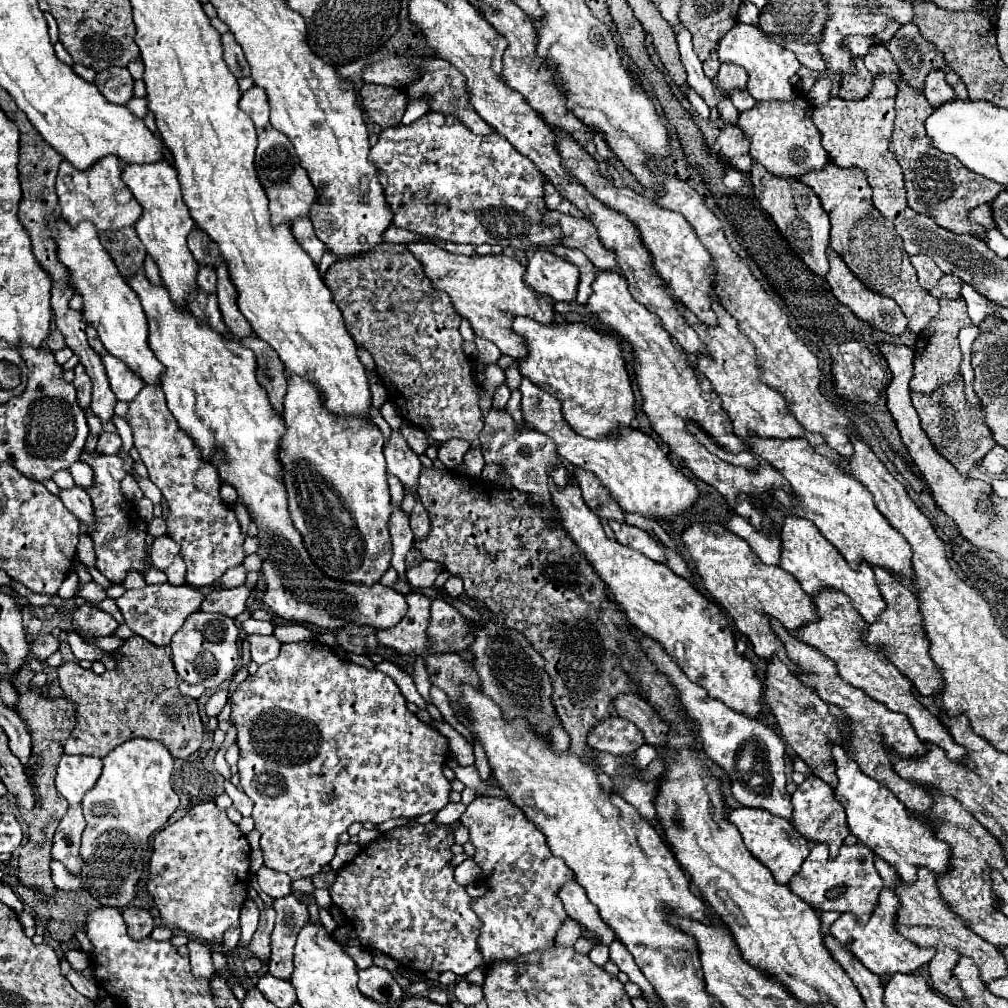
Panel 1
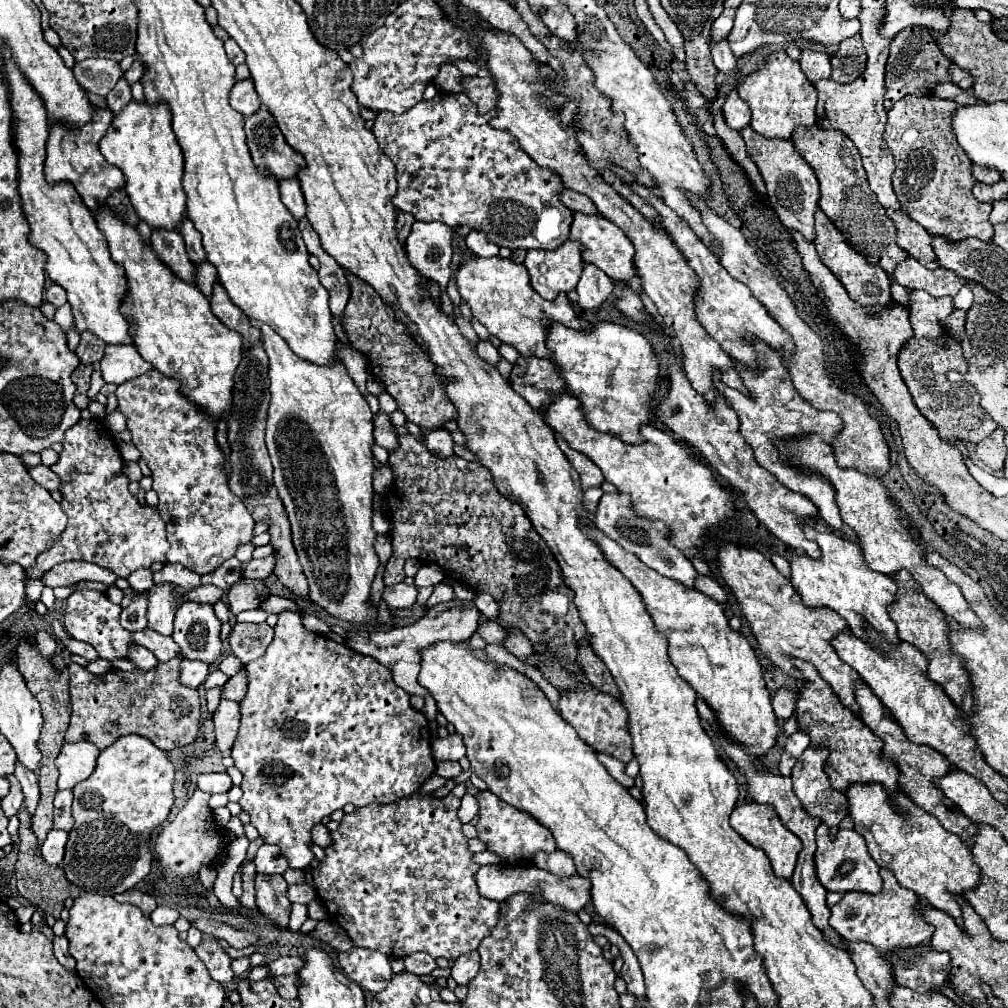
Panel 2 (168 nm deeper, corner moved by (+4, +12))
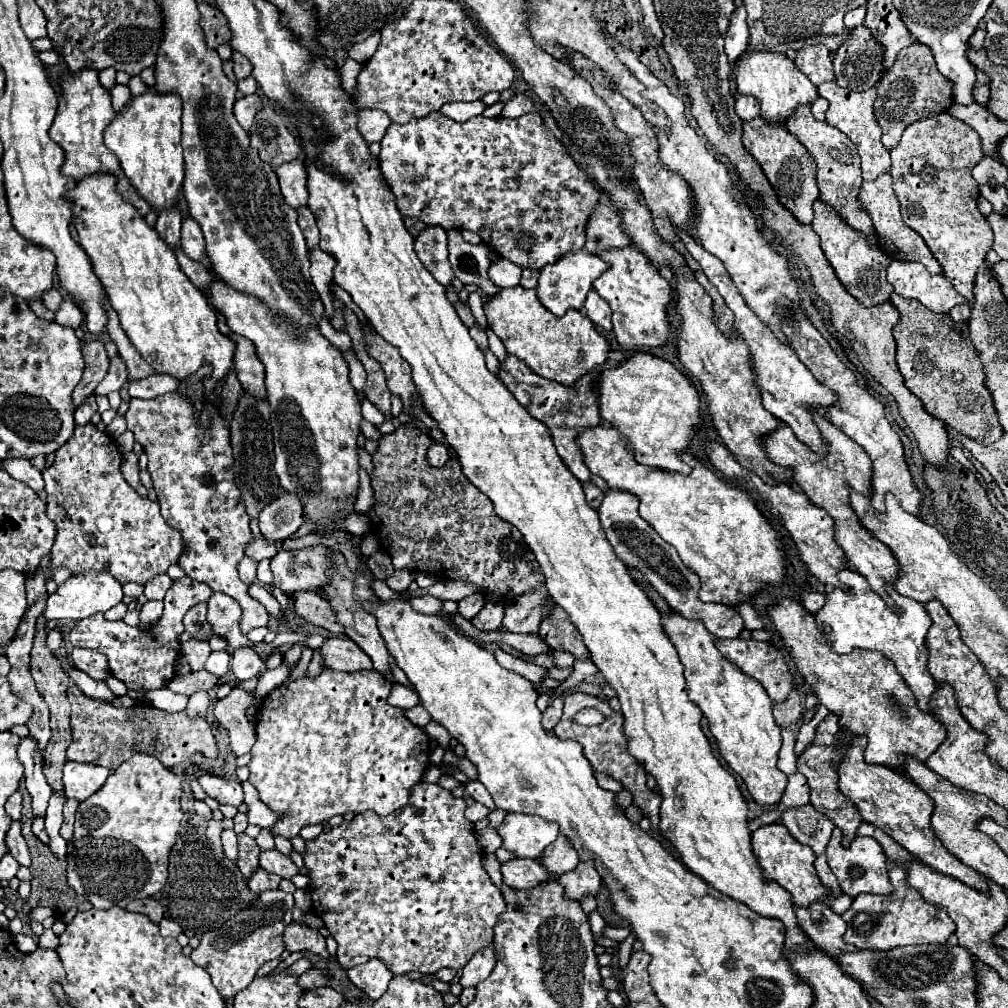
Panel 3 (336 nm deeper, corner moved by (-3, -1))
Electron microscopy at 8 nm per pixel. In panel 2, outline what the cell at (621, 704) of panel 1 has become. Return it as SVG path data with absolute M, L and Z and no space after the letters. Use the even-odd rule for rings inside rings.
M581 646L581 652L579 652L579 664L587 676L587 680L591 682L593 688L605 692L605 694L611 694L615 698L621 696L621 692L617 690L617 682L613 682L613 676L609 672L609 668L603 664L603 660L593 652L593 648L587 648L587 646Z

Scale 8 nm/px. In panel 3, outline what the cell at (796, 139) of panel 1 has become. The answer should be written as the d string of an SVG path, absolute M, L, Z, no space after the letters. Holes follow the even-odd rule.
M752 49L752 51L746 51L742 57L738 57L736 85L738 85L738 93L754 95L760 101L762 117L770 123L784 123L788 115L796 111L796 107L804 103L814 103L814 99L818 99L816 85L794 67L792 59L788 59L786 53L778 53L778 51Z

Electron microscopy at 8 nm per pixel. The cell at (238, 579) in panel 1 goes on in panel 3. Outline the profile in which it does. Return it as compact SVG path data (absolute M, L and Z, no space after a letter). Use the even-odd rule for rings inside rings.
M252 537L252 541L246 545L246 555L256 559L256 561L262 561L262 559L272 559L276 553L278 553L280 545L274 543L274 541L268 541L264 537Z

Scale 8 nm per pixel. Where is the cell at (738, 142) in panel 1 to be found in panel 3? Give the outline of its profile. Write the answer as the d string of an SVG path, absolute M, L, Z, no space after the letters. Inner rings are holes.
M738 95L736 97L736 113L742 121L750 121L752 117L760 115L760 103L752 95Z

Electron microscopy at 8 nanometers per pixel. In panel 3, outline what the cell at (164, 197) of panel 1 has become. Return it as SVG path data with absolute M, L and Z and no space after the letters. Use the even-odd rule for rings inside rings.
M148 89L142 95L132 97L124 111L104 129L104 143L118 157L130 183L138 189L144 199L150 201L152 209L172 207L178 201L178 193L184 177L184 161L180 147L180 115L182 101L176 93L158 93Z

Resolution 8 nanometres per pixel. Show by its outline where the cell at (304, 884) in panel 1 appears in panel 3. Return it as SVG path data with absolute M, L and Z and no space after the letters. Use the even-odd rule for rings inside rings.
M266 889L256 897L256 901L252 901L252 905L240 909L240 913L232 915L222 927L210 929L200 937L200 945L192 951L190 959L208 971L214 987L224 1001L232 1001L238 991L246 989L250 981L254 981L256 971L266 961L278 959L284 953L286 943L282 939L282 933L292 921L292 907L294 897L290 893L276 891L272 903L272 915L276 921L270 922L270 889Z

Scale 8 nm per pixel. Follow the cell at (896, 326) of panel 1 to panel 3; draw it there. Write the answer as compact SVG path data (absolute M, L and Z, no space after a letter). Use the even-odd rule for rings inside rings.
M816 199L816 203L814 203L812 229L818 233L826 259L830 261L840 283L846 287L846 291L850 295L854 295L866 307L872 307L872 305L878 305L878 303L890 299L890 295L894 291L886 279L886 267L890 263L890 257L880 247L868 243L868 237L864 237L864 233L850 227L832 205L828 205L820 199Z

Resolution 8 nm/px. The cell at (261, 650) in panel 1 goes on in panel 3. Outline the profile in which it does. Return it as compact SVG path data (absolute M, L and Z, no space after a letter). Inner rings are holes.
M244 647L244 649L236 649L232 653L232 671L238 677L238 681L246 681L258 675L262 667L262 659L256 655L256 651L252 647Z

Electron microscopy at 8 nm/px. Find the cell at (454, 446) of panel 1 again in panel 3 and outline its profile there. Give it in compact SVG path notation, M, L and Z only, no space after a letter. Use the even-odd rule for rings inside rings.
M432 443L430 449L428 449L428 453L426 453L426 459L428 459L430 465L440 467L440 465L444 465L444 463L450 459L450 455L448 455L448 449L446 449L444 445L440 445L440 443Z

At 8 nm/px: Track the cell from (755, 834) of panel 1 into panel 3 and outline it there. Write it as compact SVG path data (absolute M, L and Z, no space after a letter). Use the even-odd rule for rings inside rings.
M772 823L772 825L764 825L758 827L758 831L752 833L752 851L756 855L756 861L762 869L764 881L776 881L780 887L784 887L790 895L792 895L792 903L796 907L808 907L816 901L826 903L834 913L842 915L850 905L852 905L852 897L846 893L840 895L832 895L826 887L824 887L814 868L814 860L816 855L810 847L798 843L788 829L782 823Z

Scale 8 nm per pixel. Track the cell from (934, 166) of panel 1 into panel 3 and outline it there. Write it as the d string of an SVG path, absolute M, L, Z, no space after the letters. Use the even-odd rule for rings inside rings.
M950 113L920 119L902 135L900 145L890 151L894 179L894 193L900 201L902 219L912 227L938 259L942 273L950 279L954 289L972 307L976 269L992 247L992 229L986 217L978 211L978 183L972 177L974 165L984 159L980 137L964 121Z

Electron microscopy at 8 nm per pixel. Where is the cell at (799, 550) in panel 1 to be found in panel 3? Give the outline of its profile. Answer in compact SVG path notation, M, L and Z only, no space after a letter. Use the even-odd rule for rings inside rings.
M846 569L846 571L840 571L838 577L844 585L848 585L850 591L832 589L826 595L826 605L816 613L818 629L824 633L824 637L828 637L832 641L832 647L838 653L848 653L852 647L880 651L888 661L894 663L896 671L902 675L906 685L912 689L918 709L924 713L934 713L930 709L930 695L936 691L936 681L932 679L932 675L928 673L928 667L926 667L928 665L926 635L932 625L932 619L926 613L924 605L914 599L908 599L908 597L896 593L892 587L888 587L888 595L902 609L902 615L896 615L886 605L886 601L870 589L868 581L860 573Z

